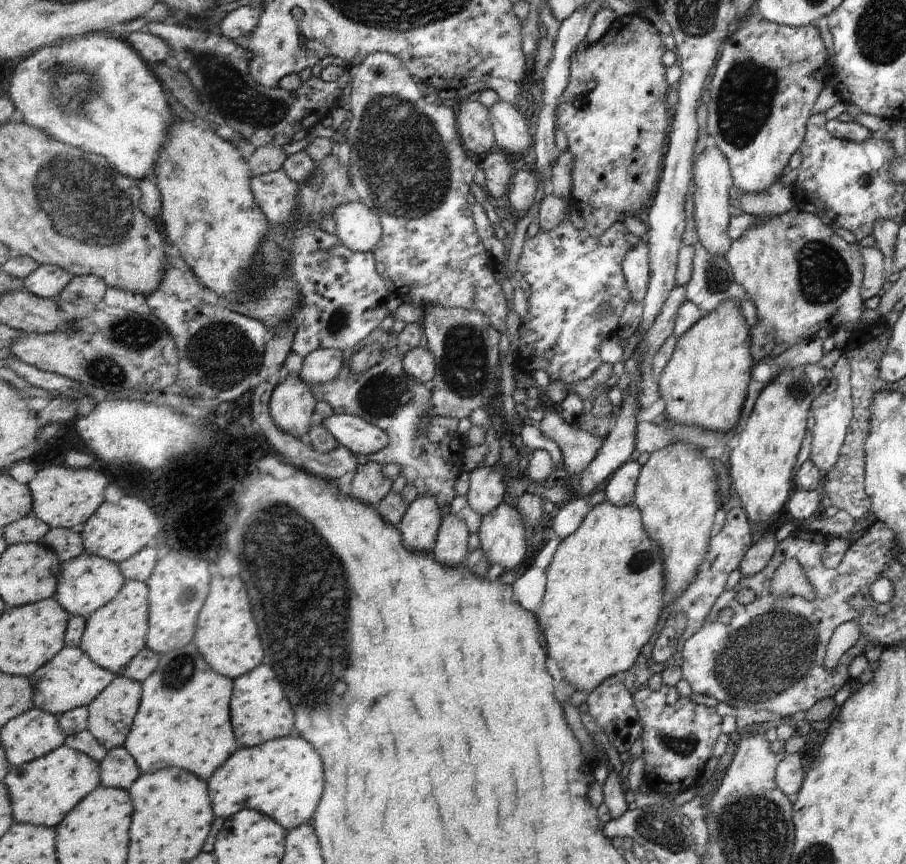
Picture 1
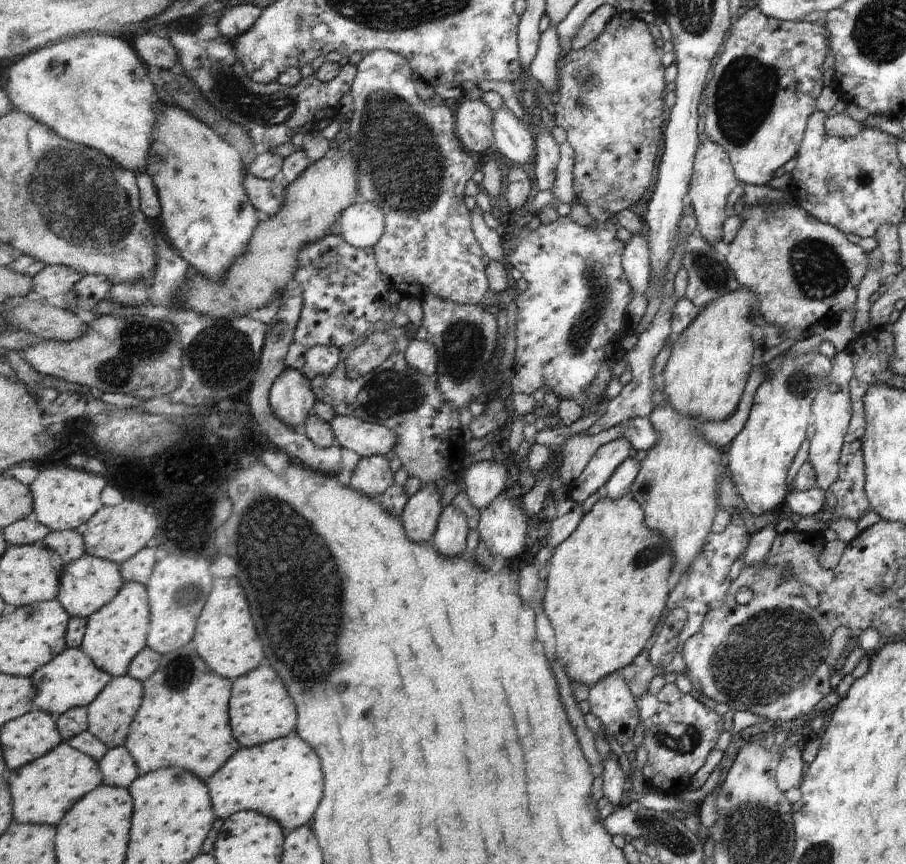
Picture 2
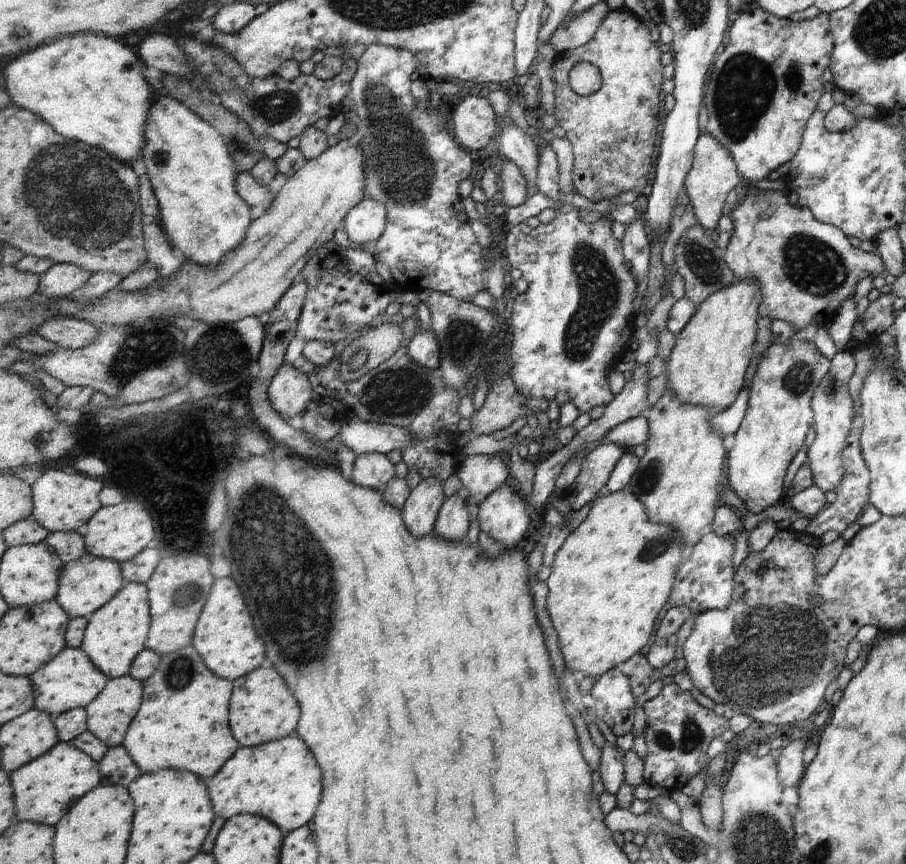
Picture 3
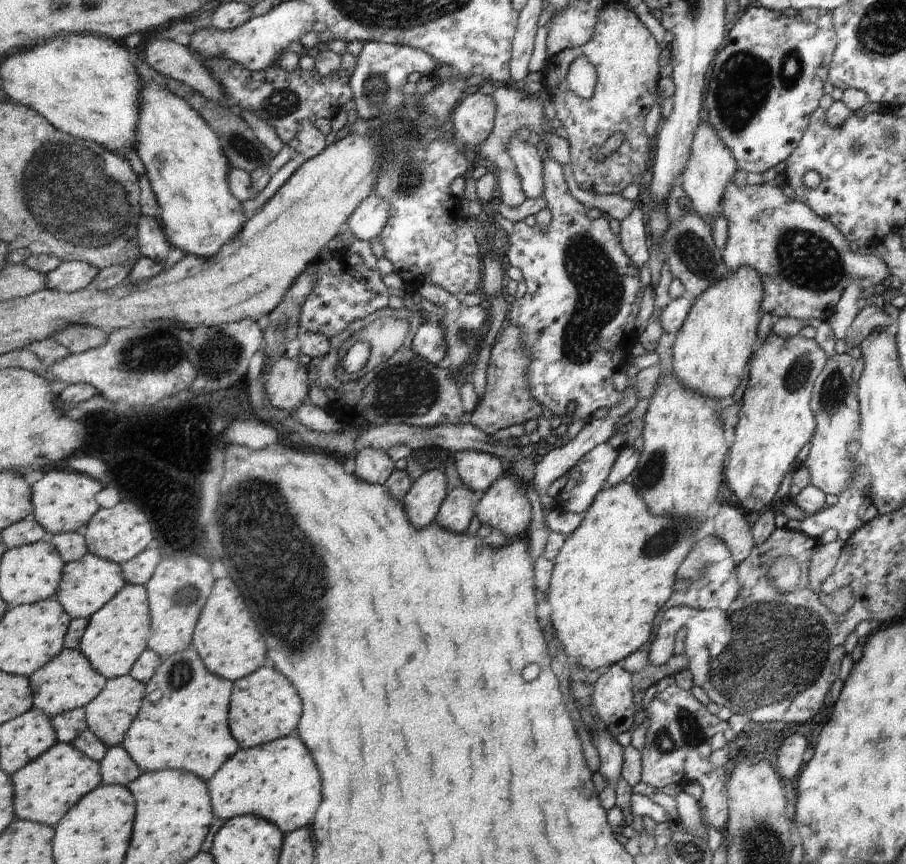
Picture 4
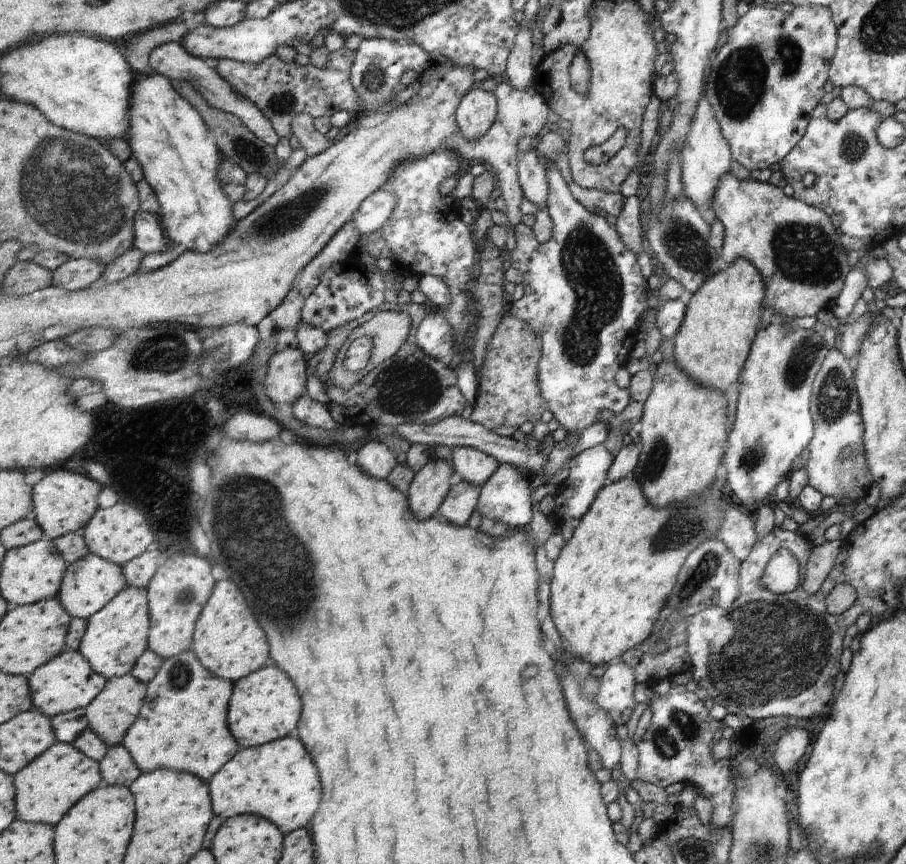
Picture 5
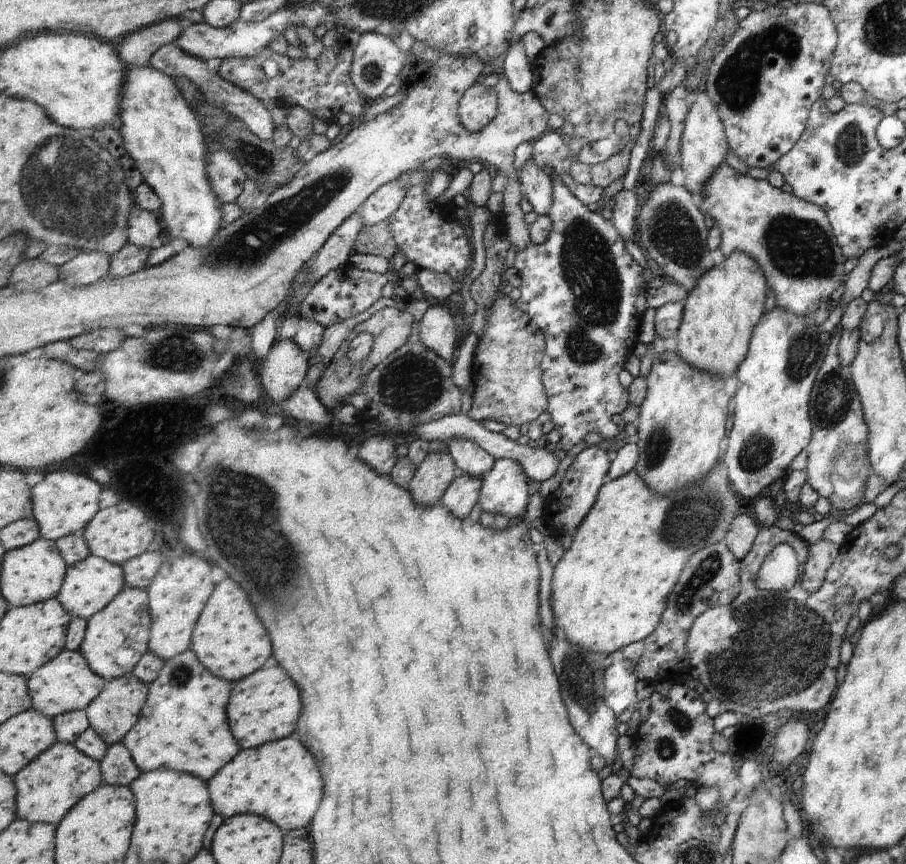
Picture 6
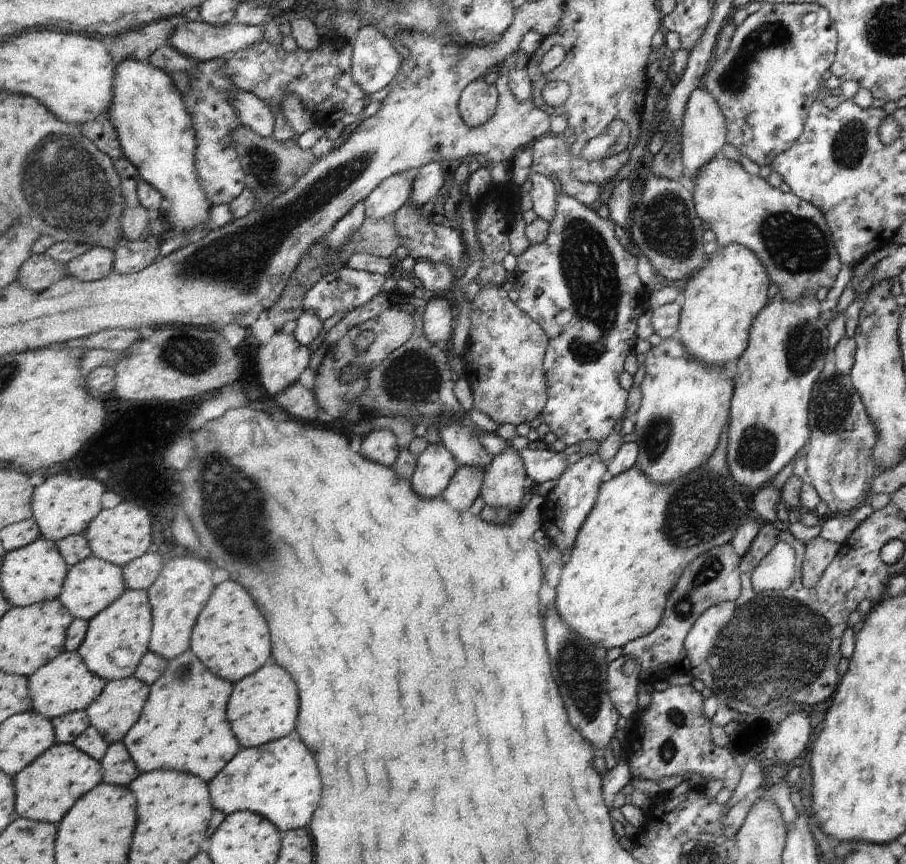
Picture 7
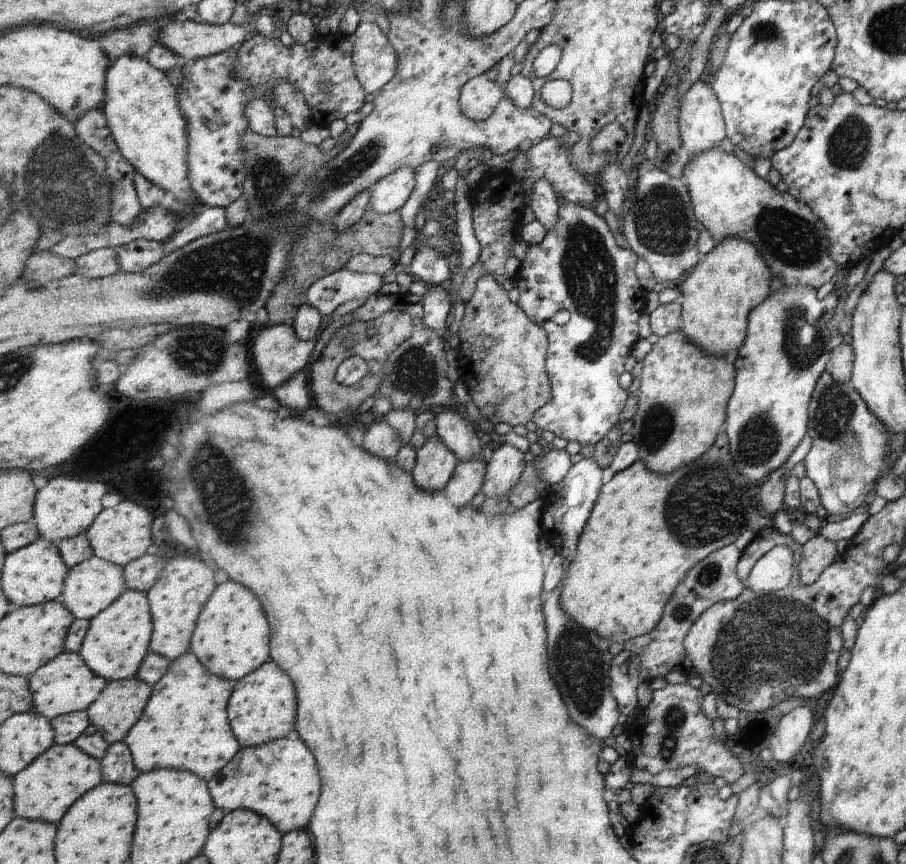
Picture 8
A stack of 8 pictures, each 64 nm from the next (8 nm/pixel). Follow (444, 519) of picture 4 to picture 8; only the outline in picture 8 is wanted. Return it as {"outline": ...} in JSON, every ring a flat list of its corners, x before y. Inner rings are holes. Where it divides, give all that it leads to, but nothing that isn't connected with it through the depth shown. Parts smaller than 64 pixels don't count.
{"outline":[[483,459,462,461,445,494,457,508,472,505,474,498,483,492,488,462]]}

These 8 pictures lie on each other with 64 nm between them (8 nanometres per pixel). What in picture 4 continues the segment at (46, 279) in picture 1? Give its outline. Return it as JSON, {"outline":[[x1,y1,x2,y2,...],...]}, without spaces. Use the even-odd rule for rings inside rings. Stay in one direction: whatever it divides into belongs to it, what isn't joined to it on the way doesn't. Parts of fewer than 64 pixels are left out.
{"outline":[[83,261,66,262,47,274,49,284,46,289,76,293,88,289,97,280,99,272,98,268]]}

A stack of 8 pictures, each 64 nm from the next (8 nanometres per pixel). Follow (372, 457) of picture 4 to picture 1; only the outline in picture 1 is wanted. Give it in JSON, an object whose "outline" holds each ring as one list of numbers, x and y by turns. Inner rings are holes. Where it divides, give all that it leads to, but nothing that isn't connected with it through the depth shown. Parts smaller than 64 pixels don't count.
{"outline":[[374,460,361,465,354,474,350,495,357,497,358,500,364,500,366,504,376,506,377,509,382,500,394,490,394,480,382,473,383,465,386,464]]}

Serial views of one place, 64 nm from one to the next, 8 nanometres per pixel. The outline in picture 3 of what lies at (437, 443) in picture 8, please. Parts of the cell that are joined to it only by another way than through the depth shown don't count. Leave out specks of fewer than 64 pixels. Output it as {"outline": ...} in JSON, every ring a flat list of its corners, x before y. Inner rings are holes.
{"outline":[[441,477,424,479,420,487,413,490,402,512,414,537,431,536,435,532,446,500]]}

